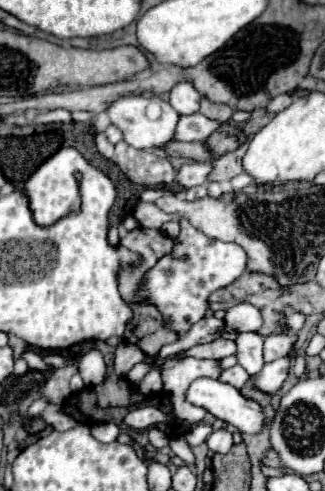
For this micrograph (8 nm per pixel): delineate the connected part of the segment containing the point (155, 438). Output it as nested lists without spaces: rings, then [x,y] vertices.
[[[150,428],[150,430],[148,430],[148,438],[150,438],[150,444],[152,444],[154,448],[164,448],[164,446],[168,446],[168,436],[166,436],[162,430],[158,430],[158,428]]]

